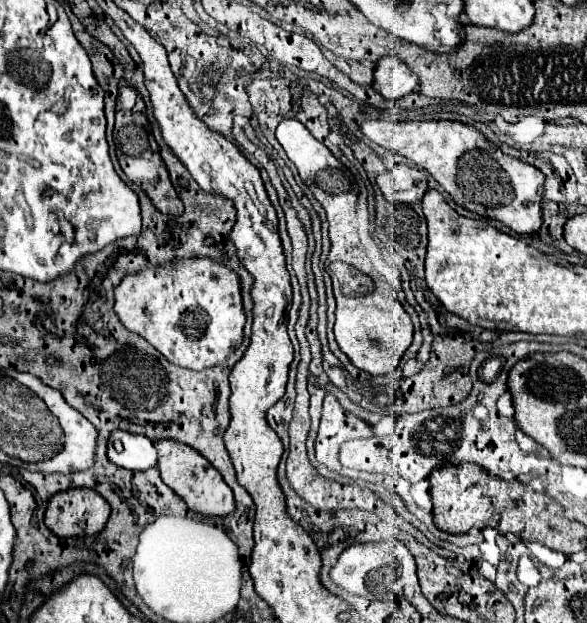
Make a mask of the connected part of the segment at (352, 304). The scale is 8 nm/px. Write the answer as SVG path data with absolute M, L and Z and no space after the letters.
M376 281L376 289L366 297L340 297L336 295L336 343L348 355L354 367L368 375L388 375L402 359L412 343L412 321L398 301L396 293L384 283Z

